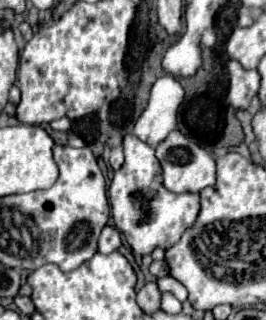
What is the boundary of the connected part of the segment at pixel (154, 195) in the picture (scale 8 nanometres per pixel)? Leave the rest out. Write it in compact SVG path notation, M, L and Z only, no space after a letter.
M124 136L122 146L126 162L114 174L112 184L108 188L116 228L126 236L126 242L138 256L152 254L154 248L168 250L180 240L182 232L190 224L194 224L200 212L200 196L166 192L166 188L162 188L162 180L158 180L158 158L154 156L154 148L150 148L136 136Z

